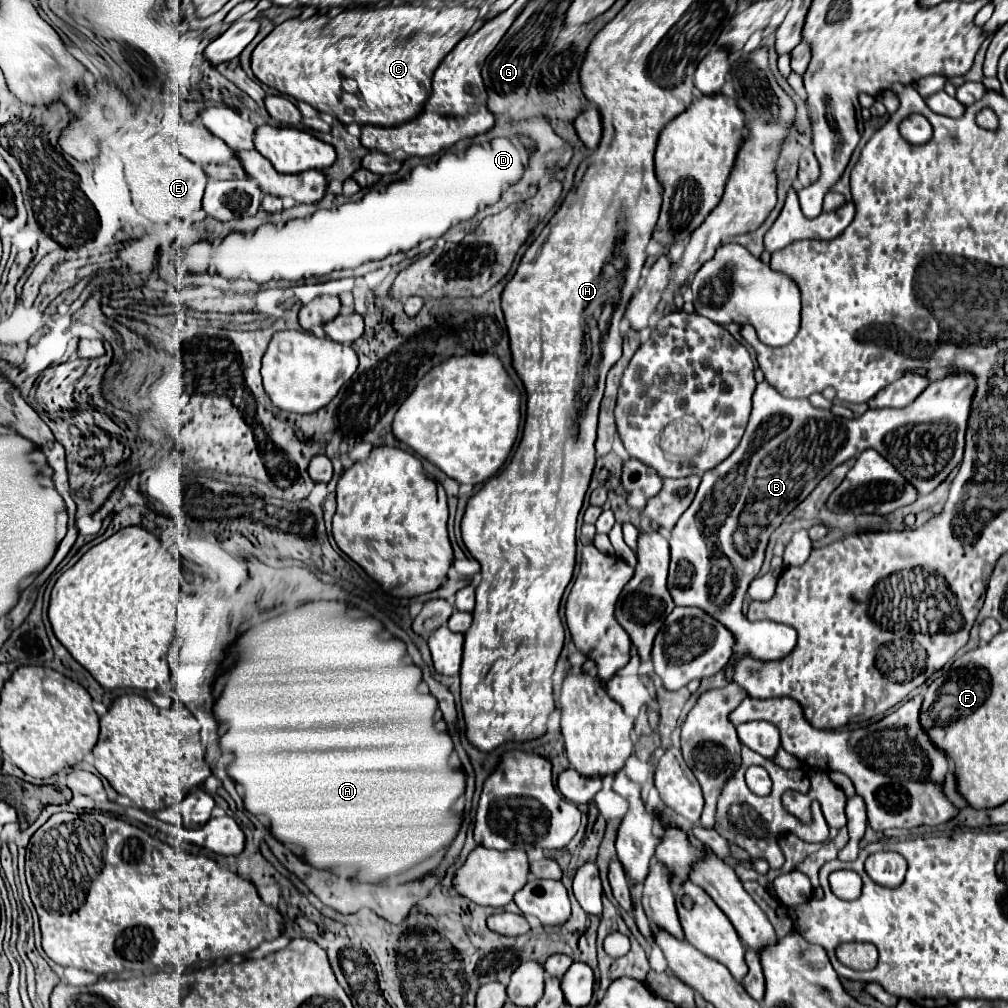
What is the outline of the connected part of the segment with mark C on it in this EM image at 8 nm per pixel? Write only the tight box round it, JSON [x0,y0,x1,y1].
[252,5,478,127]

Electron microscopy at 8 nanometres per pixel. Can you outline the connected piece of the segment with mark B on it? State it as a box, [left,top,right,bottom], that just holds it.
[668,369,976,661]

